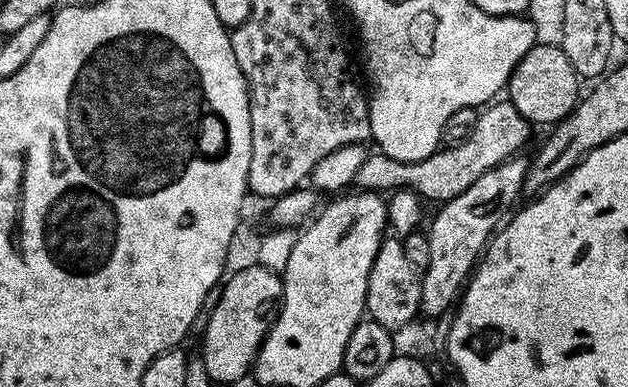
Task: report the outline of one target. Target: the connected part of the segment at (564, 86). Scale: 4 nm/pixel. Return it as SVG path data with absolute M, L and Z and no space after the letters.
M538 42L522 57L521 63L511 73L507 97L530 124L555 125L574 112L581 95L578 73L557 43Z

